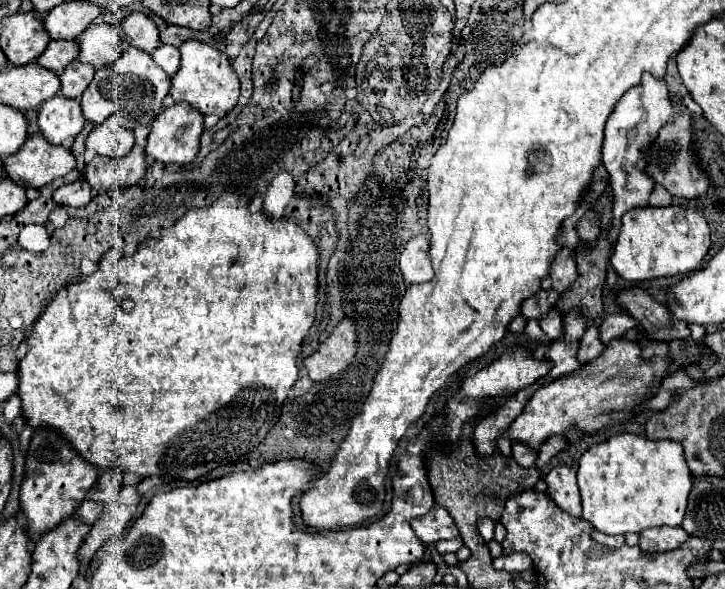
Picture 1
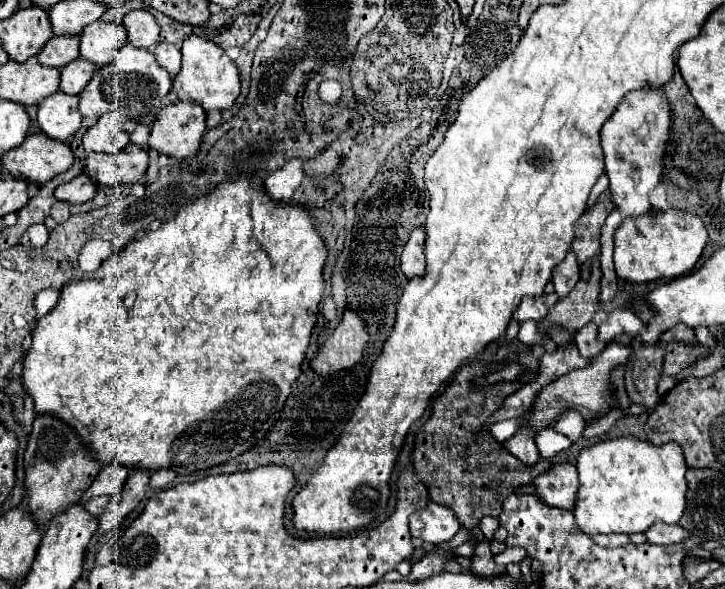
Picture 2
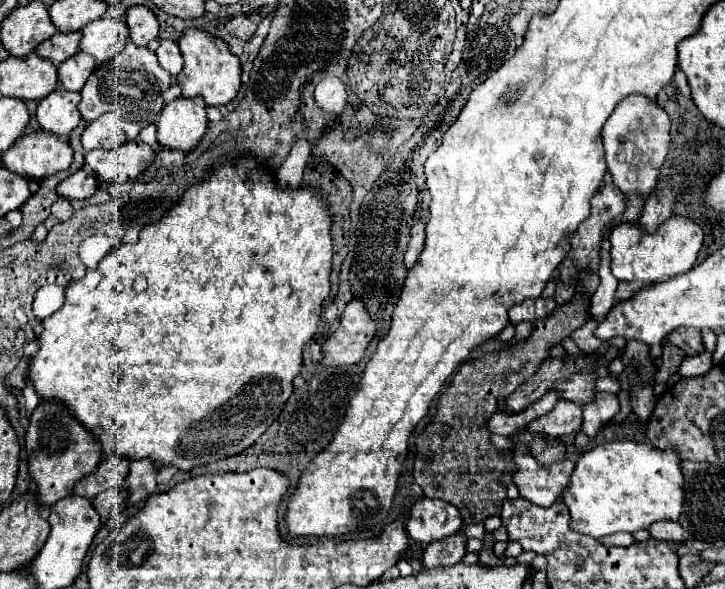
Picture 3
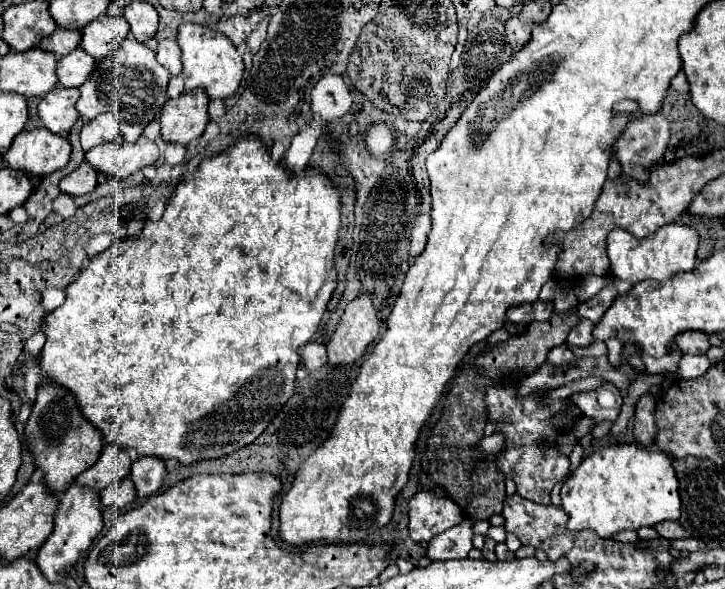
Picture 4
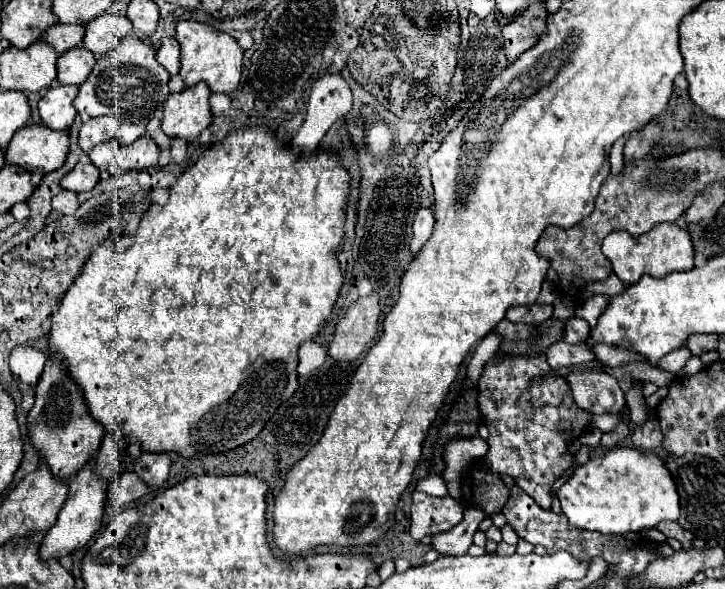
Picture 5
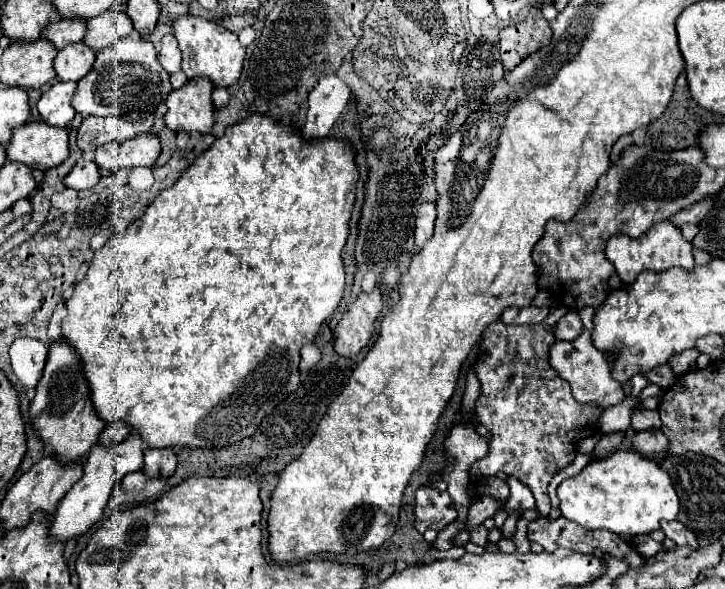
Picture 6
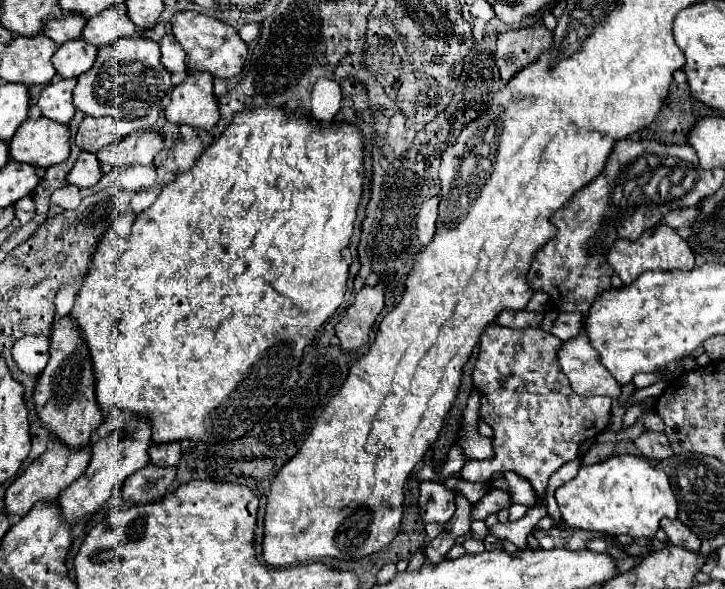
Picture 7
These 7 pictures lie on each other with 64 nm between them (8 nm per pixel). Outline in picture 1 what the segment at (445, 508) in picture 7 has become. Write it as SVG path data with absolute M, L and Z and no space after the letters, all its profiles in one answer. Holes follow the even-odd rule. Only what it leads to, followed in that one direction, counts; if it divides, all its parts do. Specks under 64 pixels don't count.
M438 504L426 516L412 520L412 530L426 544L434 544L438 540L450 540L458 536L452 516L448 514L448 510L444 510Z

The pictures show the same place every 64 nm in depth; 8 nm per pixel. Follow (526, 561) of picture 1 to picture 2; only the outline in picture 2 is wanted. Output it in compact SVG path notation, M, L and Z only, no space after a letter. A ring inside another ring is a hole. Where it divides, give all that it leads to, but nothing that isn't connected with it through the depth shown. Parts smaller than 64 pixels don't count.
M506 548L502 554L498 554L494 560L496 564L502 564L502 566L508 566L508 564L520 564L524 558L526 558L526 550L524 548Z

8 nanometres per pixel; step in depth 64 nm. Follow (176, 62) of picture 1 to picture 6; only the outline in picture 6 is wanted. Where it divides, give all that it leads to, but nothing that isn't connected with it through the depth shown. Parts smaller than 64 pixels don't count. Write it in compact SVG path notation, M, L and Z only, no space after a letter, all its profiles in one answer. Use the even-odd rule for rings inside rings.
M166 34L162 38L162 46L160 46L160 52L158 52L158 62L162 64L162 68L168 72L168 74L174 74L174 72L180 72L180 62L182 62L182 54L180 54L180 48L178 48L178 42L172 34Z

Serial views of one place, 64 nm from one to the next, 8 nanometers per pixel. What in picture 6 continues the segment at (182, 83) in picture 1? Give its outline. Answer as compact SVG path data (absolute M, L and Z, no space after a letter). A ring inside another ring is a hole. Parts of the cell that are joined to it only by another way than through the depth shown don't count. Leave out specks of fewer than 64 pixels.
M190 14L174 20L172 28L182 50L182 72L188 76L188 80L204 76L214 84L214 88L230 88L238 82L246 48L238 42L236 34L228 32L216 22L204 20L200 16L190 16Z

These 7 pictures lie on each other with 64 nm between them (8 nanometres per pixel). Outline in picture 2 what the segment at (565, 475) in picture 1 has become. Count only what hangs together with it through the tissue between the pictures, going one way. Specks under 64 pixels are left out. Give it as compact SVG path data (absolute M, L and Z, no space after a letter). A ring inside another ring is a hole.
M556 464L548 472L540 474L534 482L538 496L548 504L564 510L574 510L578 474L572 464Z

